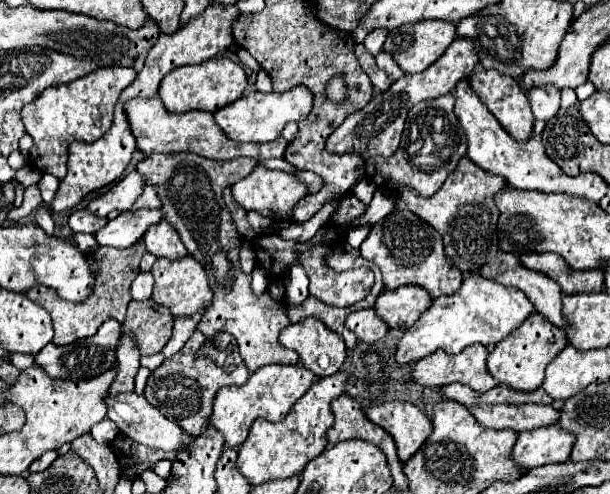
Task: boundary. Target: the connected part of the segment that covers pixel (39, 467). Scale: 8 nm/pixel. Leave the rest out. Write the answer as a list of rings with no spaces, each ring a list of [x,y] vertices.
[[[44,452],[38,460],[34,460],[34,464],[30,464],[30,472],[42,472],[42,470],[46,470],[50,464],[52,464],[52,460],[56,460],[58,458],[58,454],[56,452]]]

